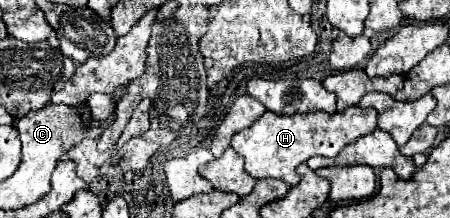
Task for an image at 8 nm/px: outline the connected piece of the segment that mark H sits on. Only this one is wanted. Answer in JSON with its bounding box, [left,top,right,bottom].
[232,106,376,186]

